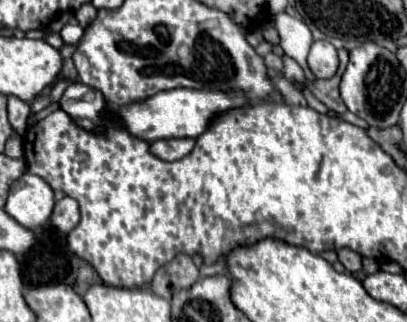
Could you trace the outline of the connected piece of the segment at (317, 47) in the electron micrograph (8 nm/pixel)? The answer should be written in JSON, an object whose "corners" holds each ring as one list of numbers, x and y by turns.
{"corners":[[315,41,311,45,307,65,317,79,333,77,337,73,337,67,339,67,337,49,329,41]]}

